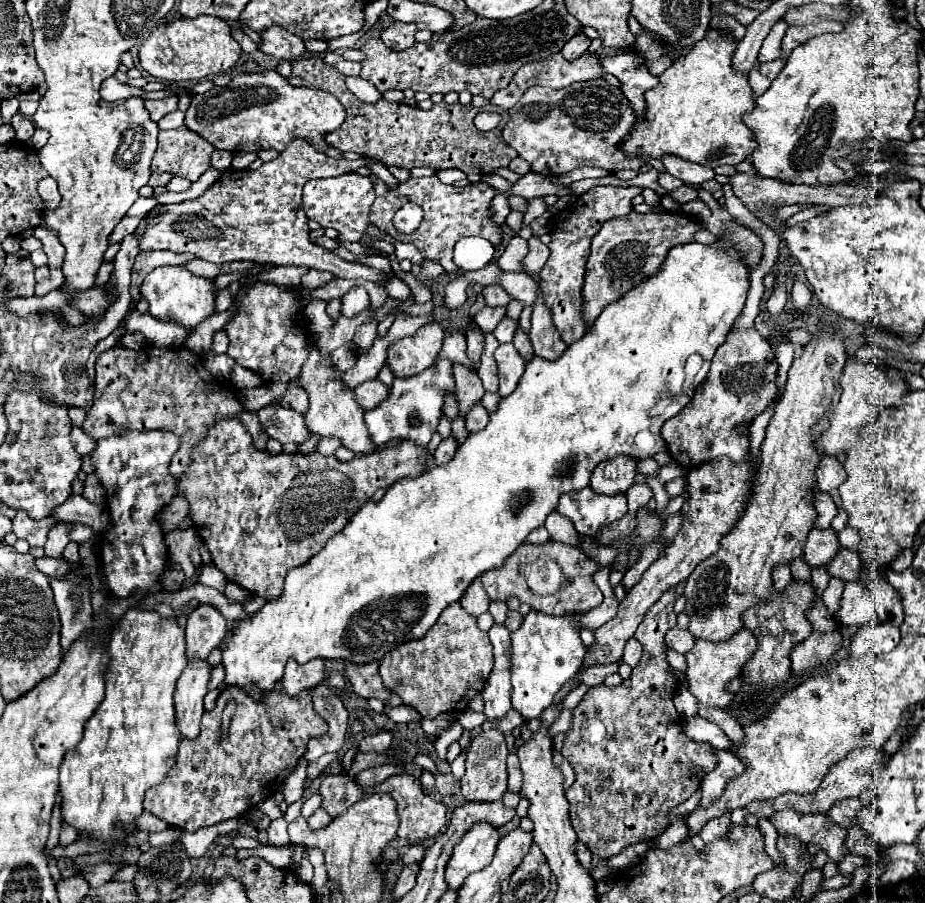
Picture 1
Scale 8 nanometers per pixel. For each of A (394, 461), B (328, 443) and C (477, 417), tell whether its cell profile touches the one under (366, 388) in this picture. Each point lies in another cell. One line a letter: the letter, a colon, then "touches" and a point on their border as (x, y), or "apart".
A: apart
B: apart
C: apart

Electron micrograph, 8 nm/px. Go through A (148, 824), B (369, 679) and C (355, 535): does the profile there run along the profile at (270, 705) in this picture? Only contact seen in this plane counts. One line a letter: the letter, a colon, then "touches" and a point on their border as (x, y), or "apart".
A: touches (157, 816)
B: apart
C: touches (251, 692)

